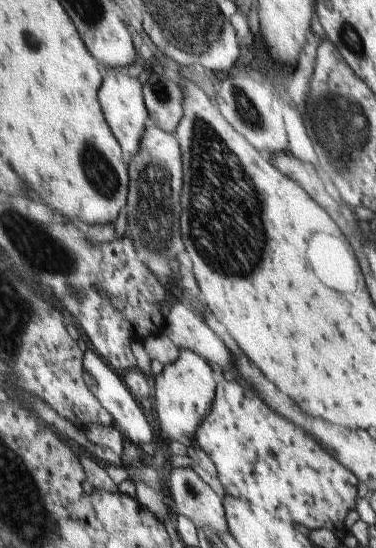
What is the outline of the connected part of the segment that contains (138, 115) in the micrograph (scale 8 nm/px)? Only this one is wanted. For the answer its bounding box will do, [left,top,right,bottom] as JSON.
[99,67,151,162]

